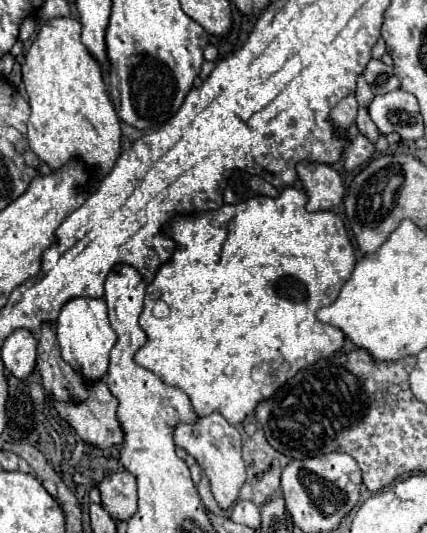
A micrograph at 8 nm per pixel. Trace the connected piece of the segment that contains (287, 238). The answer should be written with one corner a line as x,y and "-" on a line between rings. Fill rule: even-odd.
304,161
296,165
296,171
306,191
286,187
276,199
258,195
240,205
222,205
212,213
174,217
166,225
178,249
146,287
140,327
146,331
148,341
138,349
134,361
156,373
166,385
184,391
200,417
218,411
228,423
242,423
254,413
256,405
272,397
288,377
318,359
332,357
344,345
346,337
338,327
324,325
316,319
316,311
338,297
356,265
354,247
342,217
326,211
344,199
344,183
340,173
326,163
-
308,199
314,201
316,213
310,213
306,205
-
158,299
170,305
166,319
152,315
152,307

